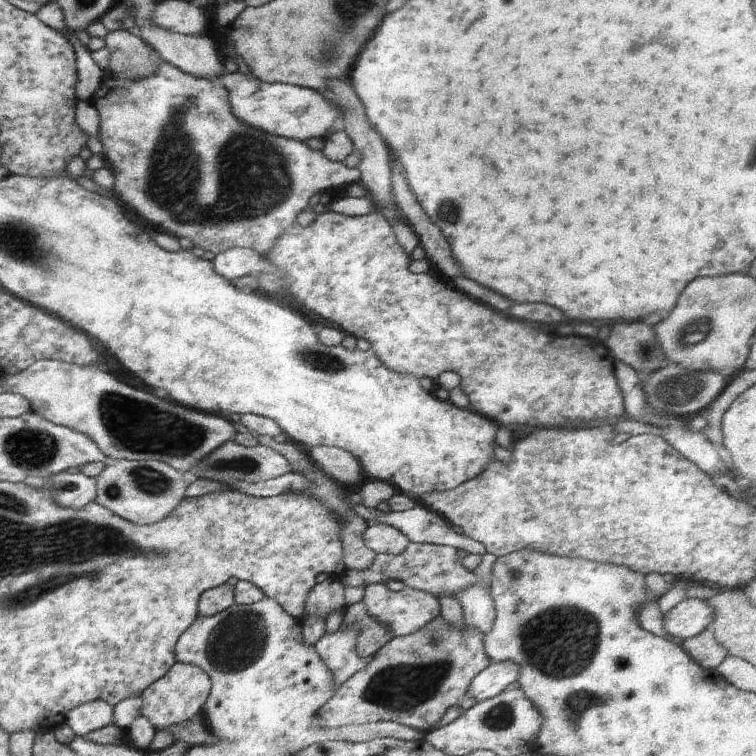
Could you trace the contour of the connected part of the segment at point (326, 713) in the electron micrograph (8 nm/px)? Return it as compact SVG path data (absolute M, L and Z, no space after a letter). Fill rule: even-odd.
M436 616L431 622L428 622L426 626L420 628L417 632L407 636L398 636L392 637L389 642L386 642L379 650L376 650L374 654L366 658L366 666L362 670L358 670L352 678L348 678L342 686L336 689L336 694L318 710L318 726L320 728L337 728L338 726L348 726L348 724L363 724L370 722L379 722L379 721L393 721L397 724L402 724L403 726L408 726L409 728L414 728L415 730L420 730L424 733L437 729L436 724L442 720L442 716L446 714L446 710L450 709L450 706L455 706L461 704L461 701L464 699L468 688L472 683L472 680L480 673L482 670L485 670L491 663L491 659L486 655L484 644L483 644L483 635L480 630L476 628L470 628L466 626L465 623L462 626L452 628L442 616Z

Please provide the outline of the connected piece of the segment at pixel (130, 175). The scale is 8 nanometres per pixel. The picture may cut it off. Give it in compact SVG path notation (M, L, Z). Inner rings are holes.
M160 61L159 63L158 70L148 78L128 80L128 78L122 78L118 74L107 75L100 84L98 91L90 99L92 106L98 110L100 120L99 140L103 147L102 158L108 163L116 178L115 189L112 192L114 194L113 198L115 200L119 199L134 212L137 212L140 218L146 220L148 224L152 224L154 230L168 232L168 234L178 239L186 238L194 246L200 247L204 251L214 252L216 255L232 247L244 247L255 250L260 256L265 256L274 244L274 239L278 238L278 235L283 230L288 229L292 223L296 222L296 216L303 210L310 208L315 199L325 190L335 186L342 186L342 184L359 183L361 180L361 174L357 167L348 168L340 161L330 160L324 156L323 151L311 149L304 141L281 137L239 121L239 118L232 114L228 91L216 80L194 78L194 76L184 74L182 70L178 70L178 68L165 61ZM170 144L174 144L174 148L196 148L196 150L174 150L174 156L170 156L170 160L174 160L174 164L168 164L166 162L166 150L172 148Z

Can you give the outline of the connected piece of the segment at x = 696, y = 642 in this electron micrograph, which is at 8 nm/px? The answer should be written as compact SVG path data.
M712 624L697 636L688 638L681 644L692 661L704 669L715 670L727 656L726 648L720 646L714 638Z

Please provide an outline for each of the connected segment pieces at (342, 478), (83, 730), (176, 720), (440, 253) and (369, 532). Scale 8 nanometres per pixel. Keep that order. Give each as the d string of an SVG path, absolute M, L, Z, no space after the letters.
M318 445L310 448L311 461L334 481L346 486L362 482L362 469L356 457L337 447Z
M90 700L70 710L62 722L68 724L72 732L79 737L113 724L114 706L104 700Z
M175 663L165 676L141 693L143 704L140 714L156 728L156 731L161 731L162 728L172 726L172 724L181 724L191 719L201 718L203 705L208 699L210 690L211 678L198 666Z
M392 161L391 171L391 190L395 195L395 204L404 213L403 220L417 234L426 258L431 263L434 262L446 276L452 279L462 276L461 266L457 263L449 242L418 204L415 194L409 188L403 166Z
M371 523L363 533L363 542L375 554L402 554L408 548L408 538L394 528L383 523Z

